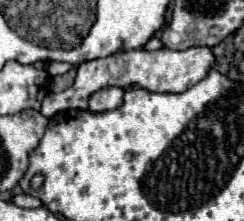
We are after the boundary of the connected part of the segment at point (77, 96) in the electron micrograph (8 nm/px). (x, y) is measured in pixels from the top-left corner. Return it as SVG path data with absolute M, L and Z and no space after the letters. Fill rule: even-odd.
M192 46L188 50L170 50L170 48L160 48L154 52L148 52L144 48L138 50L122 50L116 54L110 54L106 58L96 58L96 60L88 60L82 62L78 66L78 74L74 84L60 92L60 94L48 94L42 102L42 114L46 118L52 118L56 112L62 110L70 110L70 108L80 108L86 110L88 108L88 98L92 92L104 88L104 86L120 86L120 88L128 88L132 84L140 84L148 90L156 90L156 92L184 92L188 88L192 88L196 82L200 82L214 66L214 52L208 46Z

